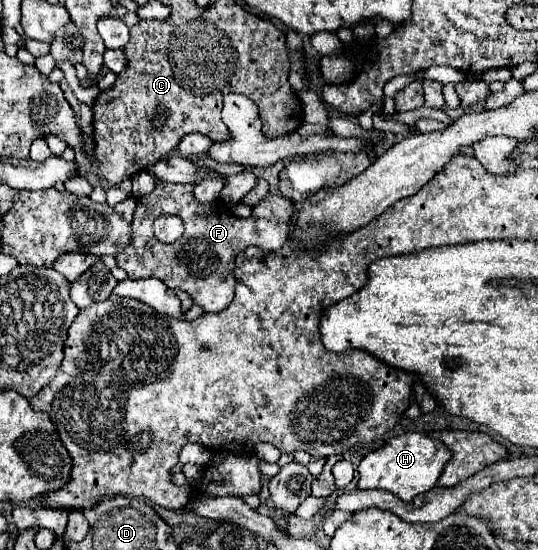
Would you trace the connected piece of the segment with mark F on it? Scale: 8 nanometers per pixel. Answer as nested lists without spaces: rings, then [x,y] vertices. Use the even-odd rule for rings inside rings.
[[[157,182],[155,190],[151,194],[137,198],[137,208],[133,212],[133,222],[131,222],[131,240],[129,240],[127,248],[119,250],[119,254],[115,258],[117,258],[117,266],[123,268],[129,274],[129,278],[133,278],[133,280],[147,278],[147,276],[159,278],[163,284],[167,284],[167,288],[187,292],[193,298],[193,302],[197,306],[201,306],[205,312],[219,312],[219,310],[227,308],[233,300],[233,292],[235,292],[233,264],[235,264],[237,254],[243,252],[247,246],[257,246],[265,252],[281,248],[287,238],[293,204],[279,194],[269,194],[259,204],[253,206],[253,212],[249,218],[239,218],[239,216],[233,216],[229,210],[223,210],[227,206],[221,200],[213,200],[213,202],[205,202],[205,204],[197,202],[193,196],[193,188],[195,188],[195,184],[159,184]],[[157,214],[179,214],[179,218],[185,224],[183,236],[171,244],[159,242],[153,234],[153,220],[157,218]]]

